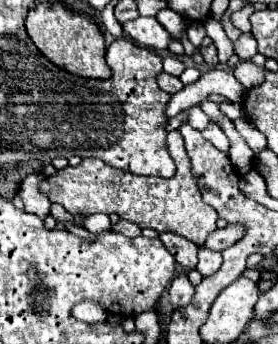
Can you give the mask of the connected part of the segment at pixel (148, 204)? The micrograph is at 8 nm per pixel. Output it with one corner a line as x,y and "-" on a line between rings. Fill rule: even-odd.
179,131
167,134
167,149
177,163
177,173
173,179
161,177
143,177
133,175
121,169
115,169
99,159
83,159
77,167
67,165
55,175
41,181
39,191
49,197
49,201
63,205
73,215
93,215
93,213
117,213
121,219
133,221
139,227
149,227
159,233
171,231
193,241
197,247
203,247
203,241
209,233
217,229
217,211
203,203
201,191
191,177
191,159
187,157
184,139

